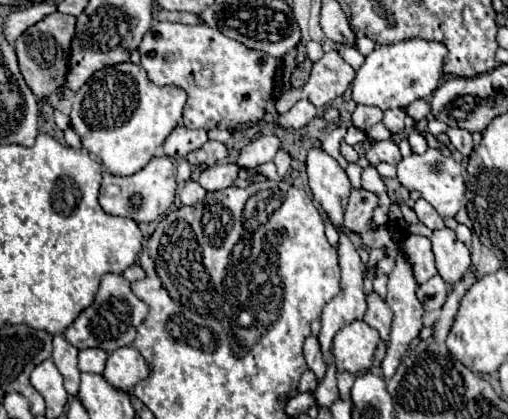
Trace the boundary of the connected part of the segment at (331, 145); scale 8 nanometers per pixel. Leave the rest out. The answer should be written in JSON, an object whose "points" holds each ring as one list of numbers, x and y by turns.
{"points":[[338,126,332,132,328,132,328,136,322,140,322,150,326,150,330,156,338,160,342,164,342,168,346,168,346,164,348,164,340,153,340,140,345,137,346,133,346,128]]}

